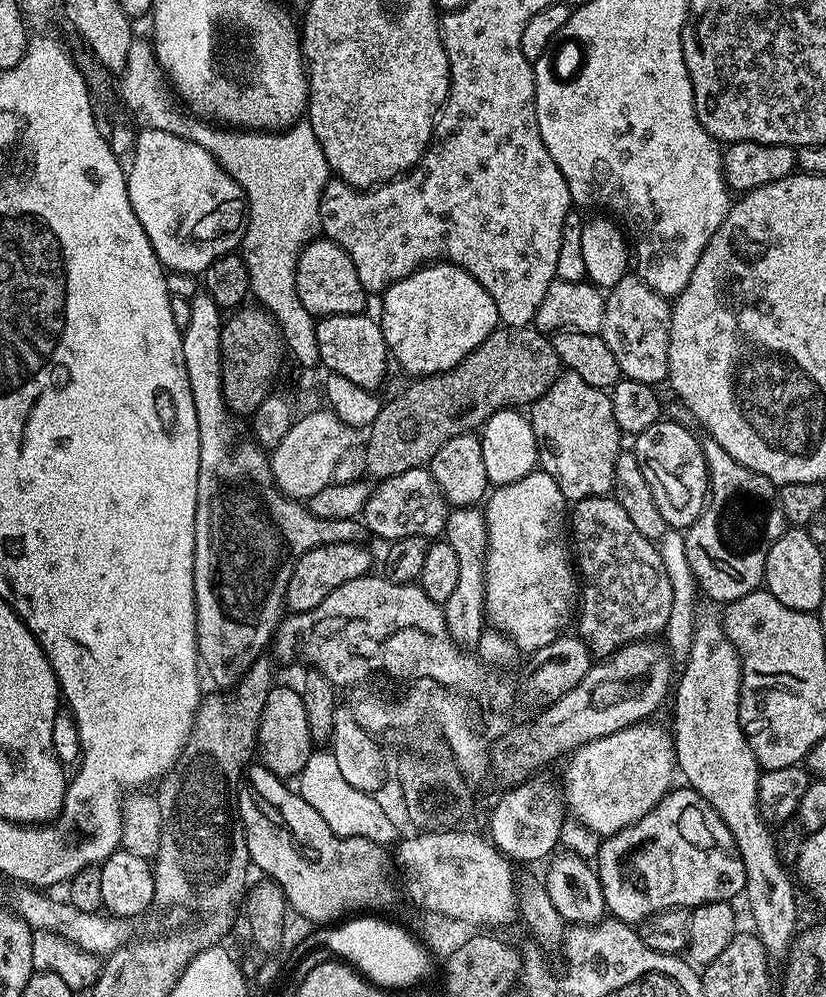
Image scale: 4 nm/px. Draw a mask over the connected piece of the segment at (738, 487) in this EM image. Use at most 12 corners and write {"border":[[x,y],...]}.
{"border":[[705,439],[710,495],[683,533],[699,591],[763,585],[777,485]]}

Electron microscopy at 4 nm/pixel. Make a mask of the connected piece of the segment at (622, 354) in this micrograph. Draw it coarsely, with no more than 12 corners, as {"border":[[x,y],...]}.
{"border":[[639,276],[607,289],[598,335],[621,377],[668,378],[672,309]]}

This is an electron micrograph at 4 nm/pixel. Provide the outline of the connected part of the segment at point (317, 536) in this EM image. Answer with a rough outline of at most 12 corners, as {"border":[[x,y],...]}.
{"border":[[222,309],[182,329],[198,418],[196,655],[237,684],[297,559],[361,539],[284,496],[226,406]]}

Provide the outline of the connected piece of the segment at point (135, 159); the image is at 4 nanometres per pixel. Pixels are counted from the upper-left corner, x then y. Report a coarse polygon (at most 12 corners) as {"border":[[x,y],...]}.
{"border":[[145,127],[130,206],[165,269],[241,247],[242,186],[193,140]]}

